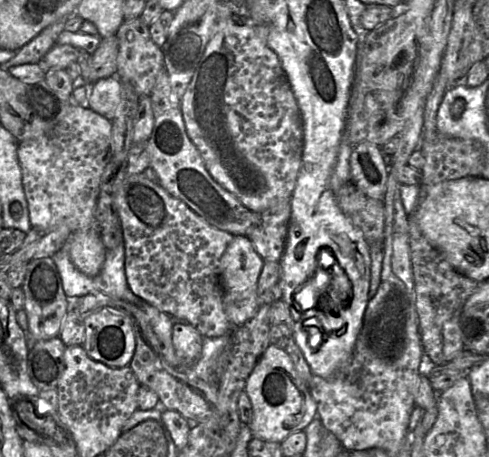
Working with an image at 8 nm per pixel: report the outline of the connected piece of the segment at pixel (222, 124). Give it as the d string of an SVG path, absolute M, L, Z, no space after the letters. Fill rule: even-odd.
M226 17L221 19L221 22L216 25L216 31L207 43L195 73L181 99L180 109L186 133L200 153L211 177L226 191L233 194L244 207L259 214L275 207L279 203L291 200L301 164L301 123L299 112L280 60L267 44L267 29L253 26L247 22L236 23L235 20L236 18Z

